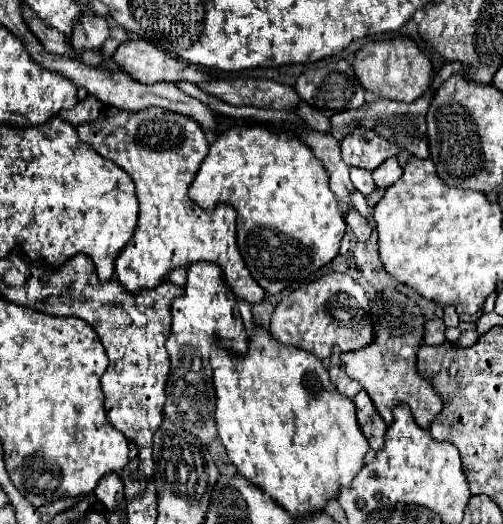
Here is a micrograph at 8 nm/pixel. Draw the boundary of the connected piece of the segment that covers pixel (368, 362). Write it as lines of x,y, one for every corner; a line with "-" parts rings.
384,289
380,291
380,297
382,299
378,299
370,309
374,317
372,343
364,349
342,353
340,359
346,367
346,373
360,381
360,385
368,391
372,403
388,425
392,423
392,407
396,403
406,403
412,409
414,421
422,429
428,429
432,419
442,411
442,399
434,391
434,385
416,369
416,353
424,341
424,311
408,295
402,295
396,289

